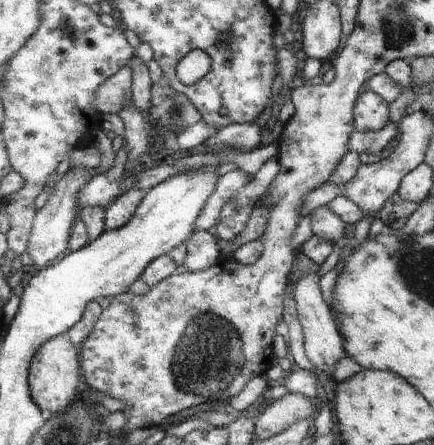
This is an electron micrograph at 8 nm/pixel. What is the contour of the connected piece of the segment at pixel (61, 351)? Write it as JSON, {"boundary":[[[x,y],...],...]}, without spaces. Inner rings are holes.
{"boundary":[[[65,334],[49,341],[39,349],[35,360],[31,363],[29,384],[34,403],[48,416],[66,410],[68,406],[76,402],[80,370],[80,352],[72,345],[72,342],[68,341],[68,338],[65,338]]]}

